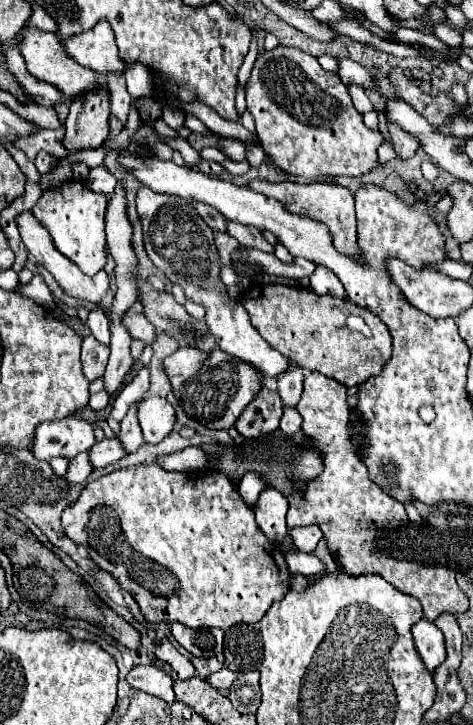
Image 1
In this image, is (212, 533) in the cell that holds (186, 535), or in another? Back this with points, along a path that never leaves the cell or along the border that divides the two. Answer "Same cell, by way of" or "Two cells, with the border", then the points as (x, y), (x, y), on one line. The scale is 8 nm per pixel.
Same cell, by way of (215, 540)

